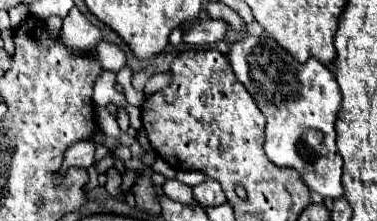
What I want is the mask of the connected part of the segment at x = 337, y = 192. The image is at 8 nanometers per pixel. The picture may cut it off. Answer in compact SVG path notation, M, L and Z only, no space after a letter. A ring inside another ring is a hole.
M243 34L229 46L227 60L237 80L247 88L267 118L263 144L267 158L277 166L295 168L309 190L315 190L323 198L341 198L343 160L335 146L335 114L341 104L341 92L331 70L317 58L309 58L305 64L297 62L269 34ZM309 130L317 130L323 136L321 144L307 144L305 134Z

